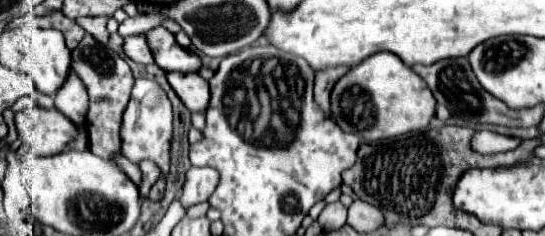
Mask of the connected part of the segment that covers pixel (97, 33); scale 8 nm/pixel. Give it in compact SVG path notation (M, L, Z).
M79 17L77 19L77 23L103 45L107 45L107 41L109 41L109 31L105 27L107 21L109 21L109 17Z

